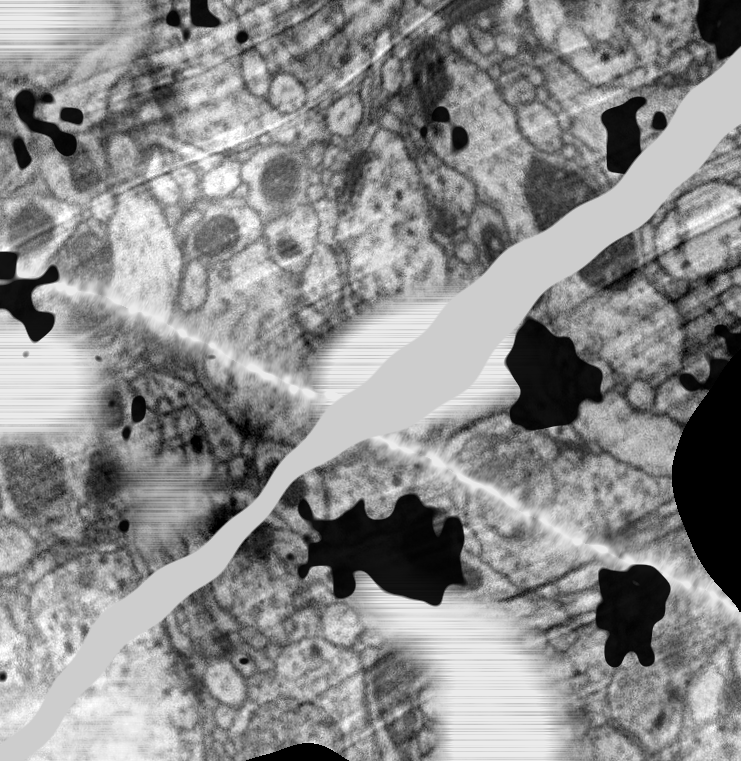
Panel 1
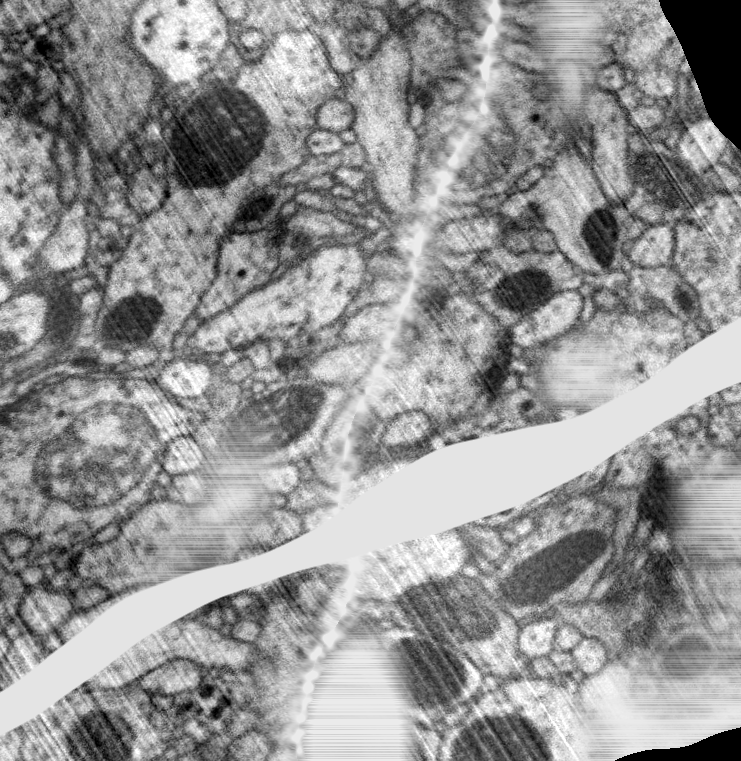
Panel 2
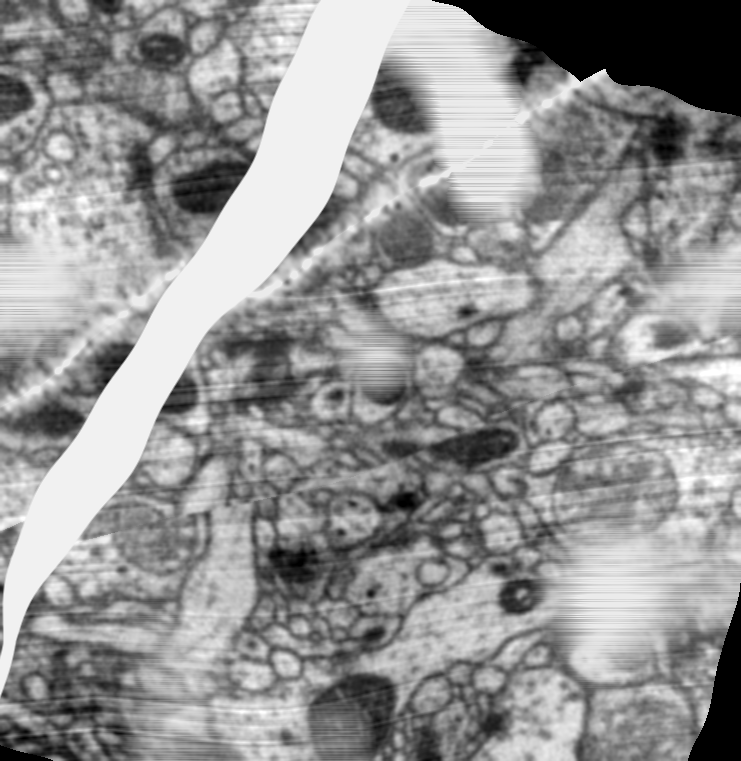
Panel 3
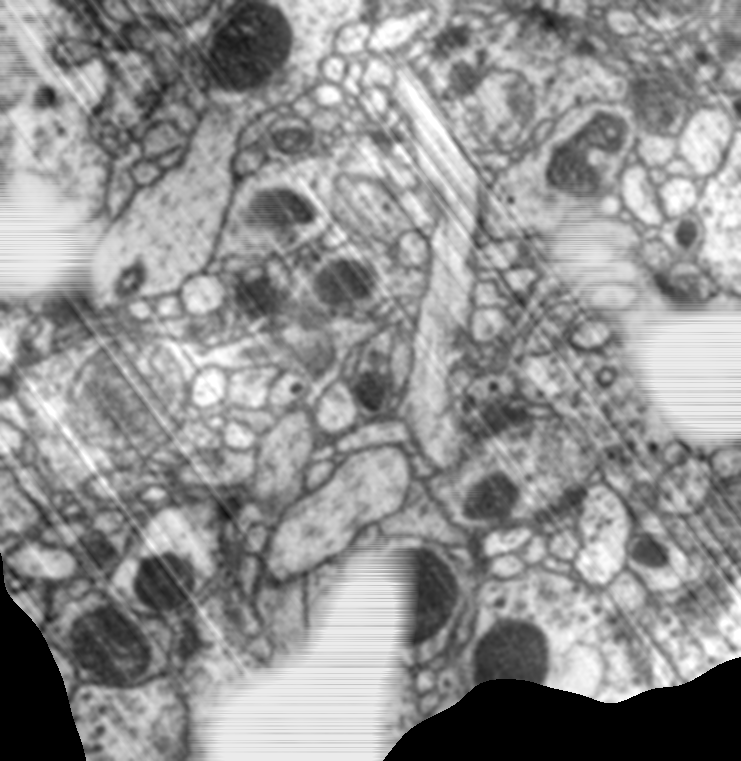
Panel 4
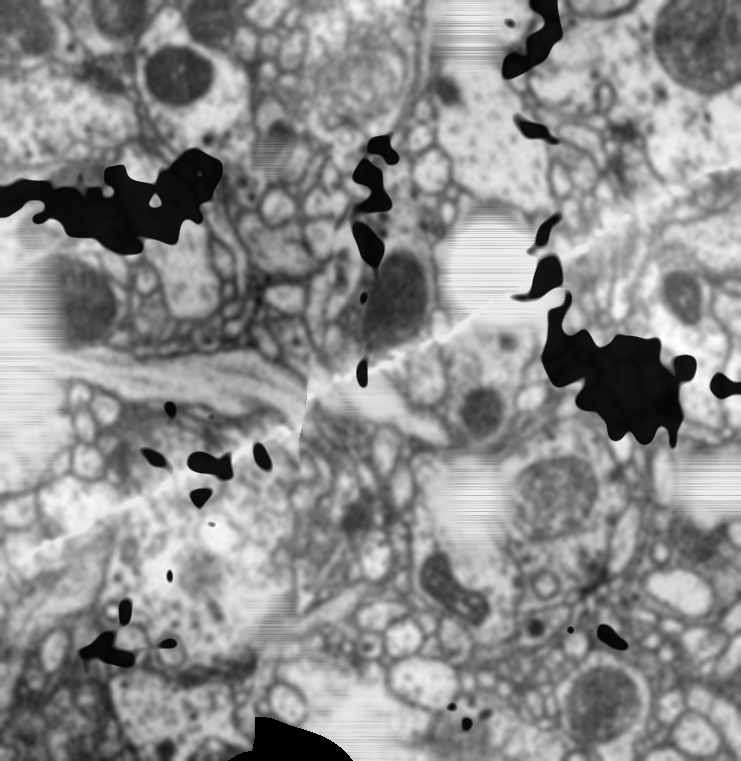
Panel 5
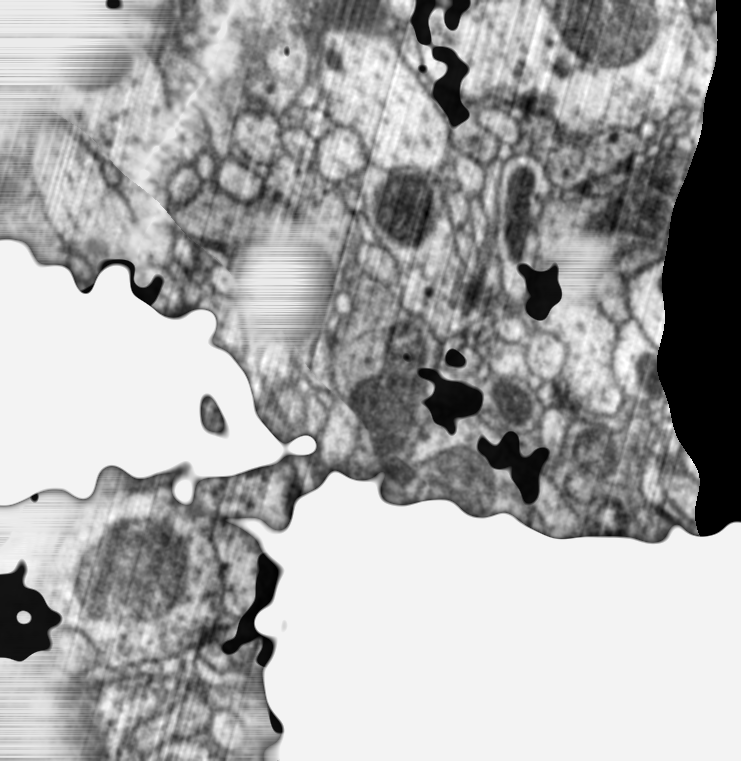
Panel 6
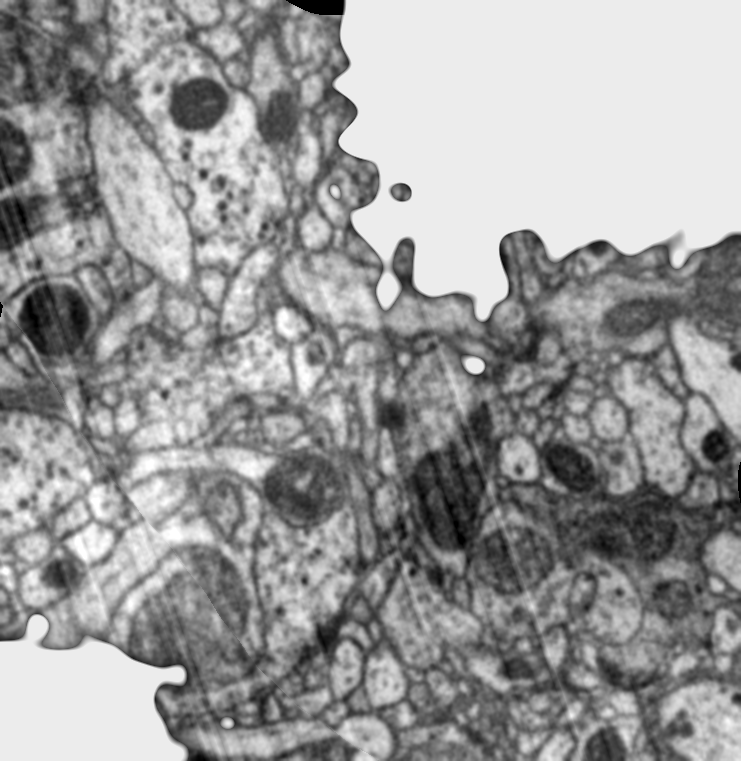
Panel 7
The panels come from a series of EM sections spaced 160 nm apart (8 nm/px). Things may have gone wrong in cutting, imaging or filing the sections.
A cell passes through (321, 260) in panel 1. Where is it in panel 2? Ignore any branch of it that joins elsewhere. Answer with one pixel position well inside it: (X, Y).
(369, 323)

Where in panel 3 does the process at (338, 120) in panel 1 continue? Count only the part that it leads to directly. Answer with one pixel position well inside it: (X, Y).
(501, 533)

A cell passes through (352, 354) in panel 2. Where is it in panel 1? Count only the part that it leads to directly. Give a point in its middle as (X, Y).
(293, 235)

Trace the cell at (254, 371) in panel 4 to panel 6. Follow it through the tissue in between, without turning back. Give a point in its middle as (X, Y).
(221, 125)

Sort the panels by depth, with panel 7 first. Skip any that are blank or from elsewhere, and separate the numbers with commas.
7, 6, 5, 4, 3, 2, 1

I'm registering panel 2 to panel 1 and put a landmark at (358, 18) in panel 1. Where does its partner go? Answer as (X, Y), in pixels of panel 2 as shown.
(91, 397)

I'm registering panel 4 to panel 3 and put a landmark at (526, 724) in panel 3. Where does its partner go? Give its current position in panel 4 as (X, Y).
(61, 159)

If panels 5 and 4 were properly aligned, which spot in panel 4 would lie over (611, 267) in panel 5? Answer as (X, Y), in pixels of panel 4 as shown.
(250, 109)

